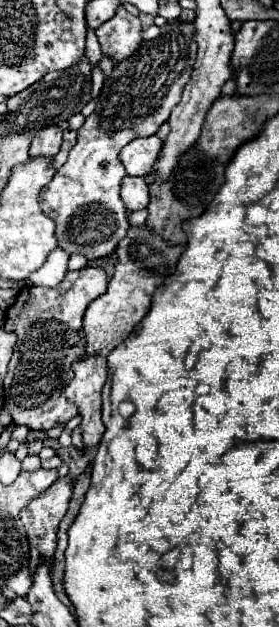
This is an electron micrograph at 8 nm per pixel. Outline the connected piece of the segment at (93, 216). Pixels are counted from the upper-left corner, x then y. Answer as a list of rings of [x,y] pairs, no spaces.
[[[167,21],[161,27],[161,35],[153,41],[141,43],[141,47],[127,59],[115,65],[111,75],[105,79],[101,93],[97,97],[95,111],[87,117],[85,125],[77,131],[77,143],[69,151],[67,163],[57,169],[55,177],[43,187],[41,191],[41,209],[57,223],[57,239],[59,247],[67,253],[81,253],[87,259],[97,259],[111,255],[117,243],[125,237],[129,229],[127,209],[119,197],[121,179],[125,177],[125,167],[119,159],[121,149],[137,137],[151,137],[159,131],[159,127],[169,121],[171,109],[181,101],[183,87],[191,79],[191,71],[197,57],[197,43],[195,43],[195,25],[189,21]]]

